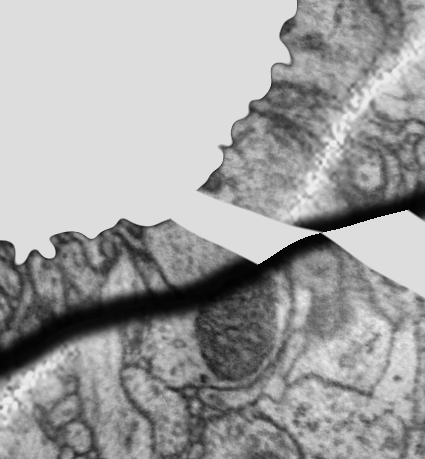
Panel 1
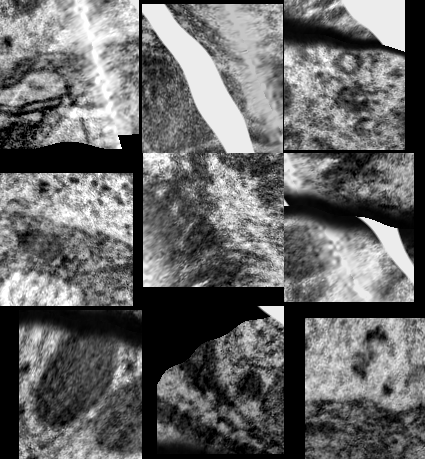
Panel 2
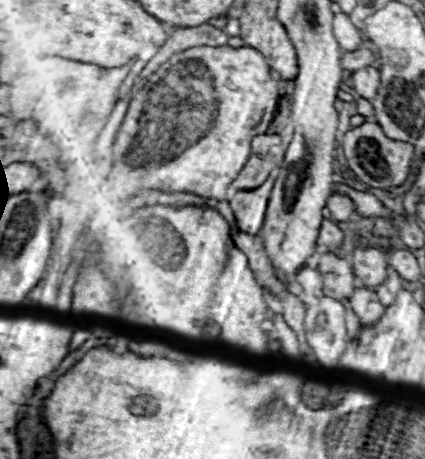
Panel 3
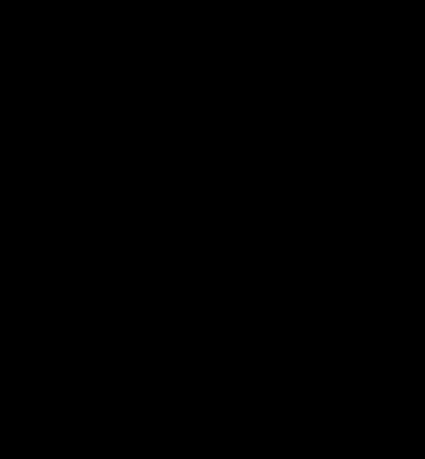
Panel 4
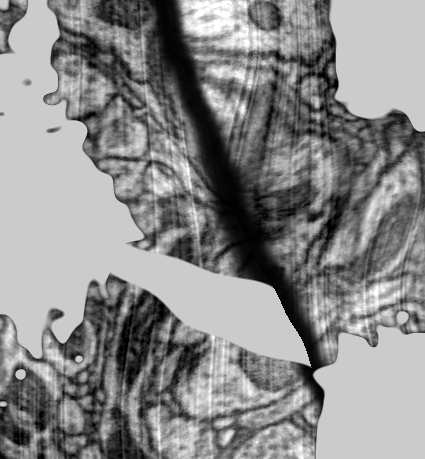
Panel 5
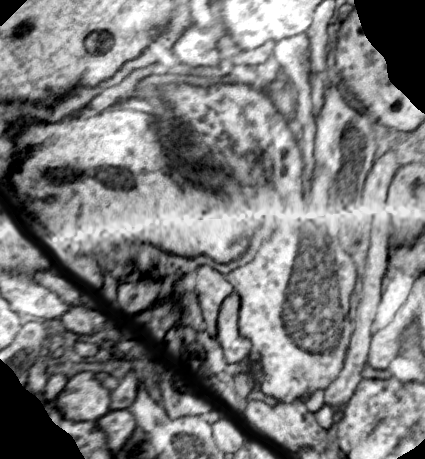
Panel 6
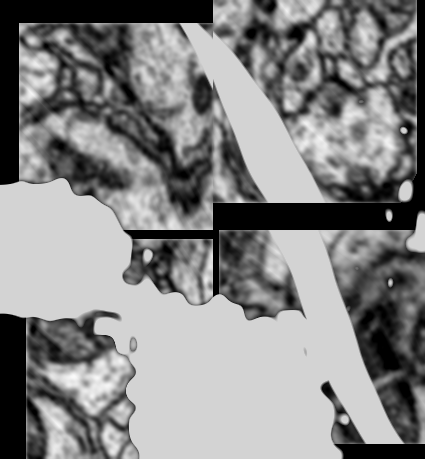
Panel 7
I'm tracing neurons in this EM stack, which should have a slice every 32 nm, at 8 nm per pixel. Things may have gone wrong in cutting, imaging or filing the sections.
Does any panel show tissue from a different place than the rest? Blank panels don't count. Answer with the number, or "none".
2

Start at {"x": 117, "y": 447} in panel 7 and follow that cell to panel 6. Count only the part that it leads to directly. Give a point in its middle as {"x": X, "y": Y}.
{"x": 212, "y": 287}

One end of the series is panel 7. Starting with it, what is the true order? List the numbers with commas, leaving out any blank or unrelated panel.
7, 1, 3, 5, 6

